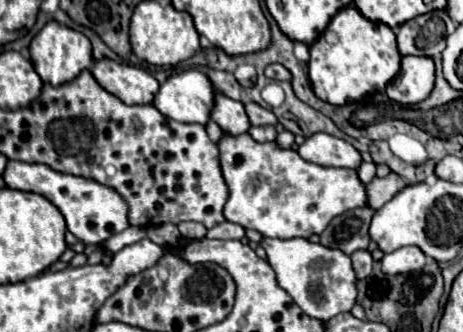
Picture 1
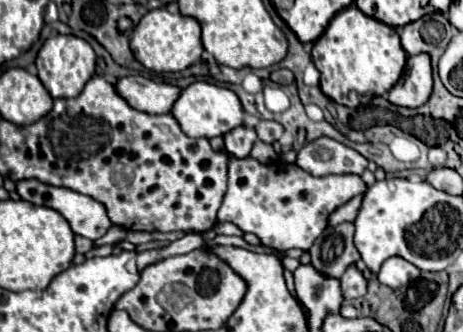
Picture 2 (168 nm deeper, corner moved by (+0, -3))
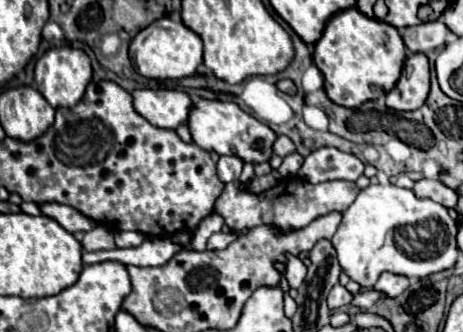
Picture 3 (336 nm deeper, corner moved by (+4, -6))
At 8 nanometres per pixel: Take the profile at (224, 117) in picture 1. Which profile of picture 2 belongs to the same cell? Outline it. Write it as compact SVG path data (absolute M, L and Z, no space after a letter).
M239 125L227 131L223 137L225 137L225 149L235 157L247 157L257 139L255 129L249 125Z

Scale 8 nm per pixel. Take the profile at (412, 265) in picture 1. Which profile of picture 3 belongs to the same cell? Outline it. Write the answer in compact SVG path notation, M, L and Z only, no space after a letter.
M383 272L375 284L377 292L383 292L387 296L399 296L405 288L409 286L409 278L407 276L399 276L399 274L391 274L391 272Z

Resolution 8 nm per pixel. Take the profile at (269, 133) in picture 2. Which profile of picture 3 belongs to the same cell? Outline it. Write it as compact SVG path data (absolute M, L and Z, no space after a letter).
M277 136L277 142L275 142L275 154L285 158L287 154L293 154L295 152L295 144L287 138L287 136Z

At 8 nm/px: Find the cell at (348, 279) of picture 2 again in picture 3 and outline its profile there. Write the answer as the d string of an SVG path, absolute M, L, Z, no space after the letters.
M335 284L333 288L331 288L331 292L329 292L329 296L327 296L327 306L329 306L329 310L337 310L337 308L341 308L341 306L347 306L349 302L351 302L351 294L341 286L341 284Z

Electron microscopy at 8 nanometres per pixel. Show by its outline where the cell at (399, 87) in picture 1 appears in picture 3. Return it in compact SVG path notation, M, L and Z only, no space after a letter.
M409 54L399 82L387 94L387 106L393 110L417 110L429 94L429 60L425 54Z

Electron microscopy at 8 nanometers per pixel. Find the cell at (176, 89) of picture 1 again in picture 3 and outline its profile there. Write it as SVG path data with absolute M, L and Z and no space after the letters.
M199 100L195 104L195 110L191 110L189 118L189 130L193 136L193 142L201 146L203 150L217 152L219 156L237 156L241 162L249 162L253 166L261 162L269 162L273 156L273 142L277 140L277 134L251 114L243 112L233 102L221 102L221 100Z

